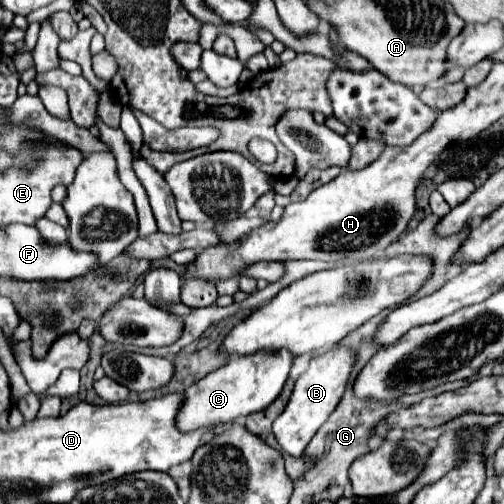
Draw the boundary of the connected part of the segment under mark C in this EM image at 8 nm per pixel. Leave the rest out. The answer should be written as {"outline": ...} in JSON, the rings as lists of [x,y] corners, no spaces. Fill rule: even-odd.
{"outline":[[[259,351],[247,357],[231,357],[227,365],[185,389],[183,405],[177,411],[177,429],[195,431],[201,427],[219,427],[269,407],[289,377],[291,361],[293,355],[289,355],[289,351]]]}

